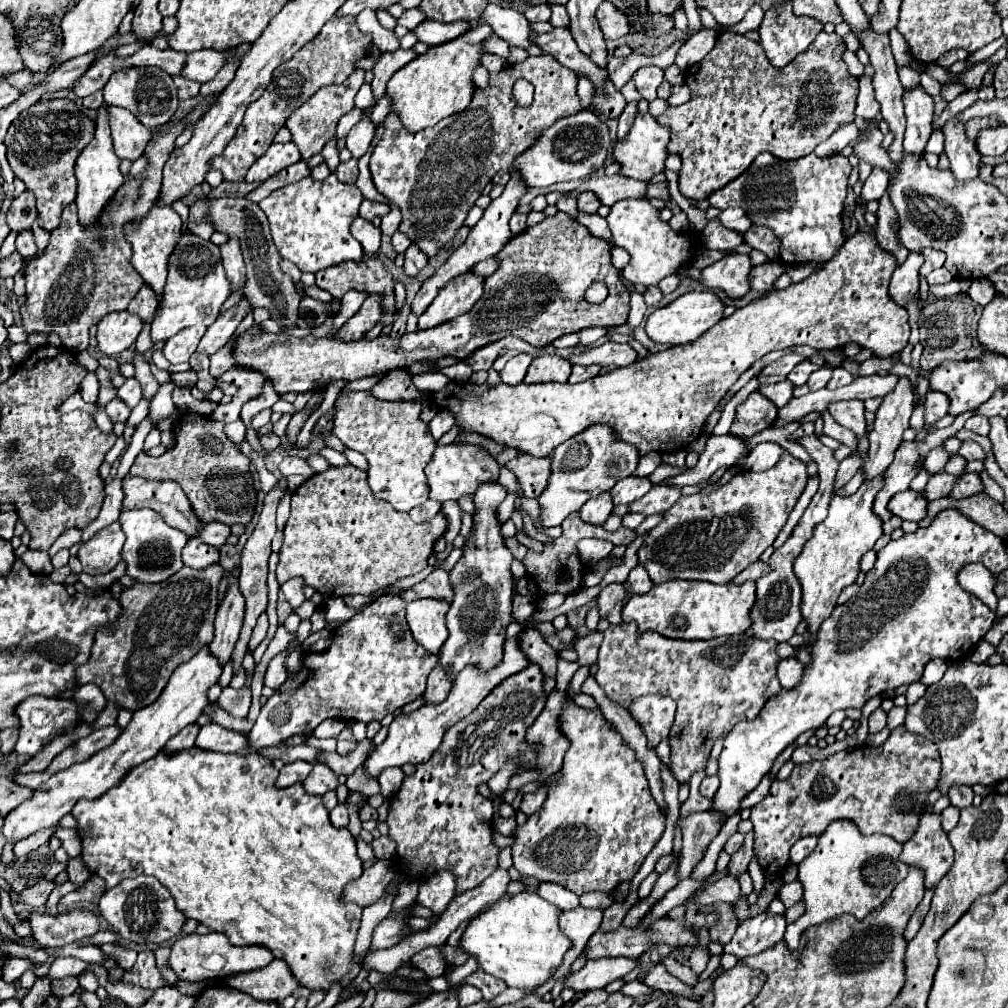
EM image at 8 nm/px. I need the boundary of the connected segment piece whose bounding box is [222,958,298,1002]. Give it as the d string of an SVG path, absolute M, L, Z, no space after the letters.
M278 958L272 960L266 968L226 978L222 984L248 992L254 998L266 1002L282 1002L298 988L298 980L294 978L294 974L290 974L290 966L286 966Z

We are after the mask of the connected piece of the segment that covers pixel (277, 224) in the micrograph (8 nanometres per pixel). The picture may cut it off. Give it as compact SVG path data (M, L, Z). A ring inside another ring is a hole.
M334 174L318 182L314 178L304 178L296 184L274 190L258 206L266 214L272 230L272 240L284 260L296 264L302 272L316 274L322 268L336 266L340 262L364 256L360 242L350 234L350 222L358 214L362 192L354 184L340 182Z

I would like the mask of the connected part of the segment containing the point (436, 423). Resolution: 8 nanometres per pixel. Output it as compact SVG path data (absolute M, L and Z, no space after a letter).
M438 408L436 416L430 420L430 432L438 440L442 434L446 434L456 424L456 416L448 408Z

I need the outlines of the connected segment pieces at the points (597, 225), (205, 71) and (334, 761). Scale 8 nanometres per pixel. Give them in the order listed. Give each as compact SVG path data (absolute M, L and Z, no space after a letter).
M578 214L576 220L578 220L582 226L586 226L594 236L612 242L610 230L608 230L608 222L606 222L602 216L598 216L598 214Z
M242 42L238 46L234 46L232 50L200 50L194 54L188 54L186 66L182 70L182 76L194 80L194 82L208 82L216 76L216 72L222 68L222 62L226 62L226 58L244 58L246 50L250 50L250 42Z
M366 738L366 740L358 742L358 746L356 746L356 750L354 750L352 754L348 754L348 756L338 756L336 752L322 752L320 758L318 758L318 762L330 766L336 774L346 774L346 776L350 776L358 766L364 764L364 760L366 760L368 754L370 754L370 748L372 748L372 740Z

